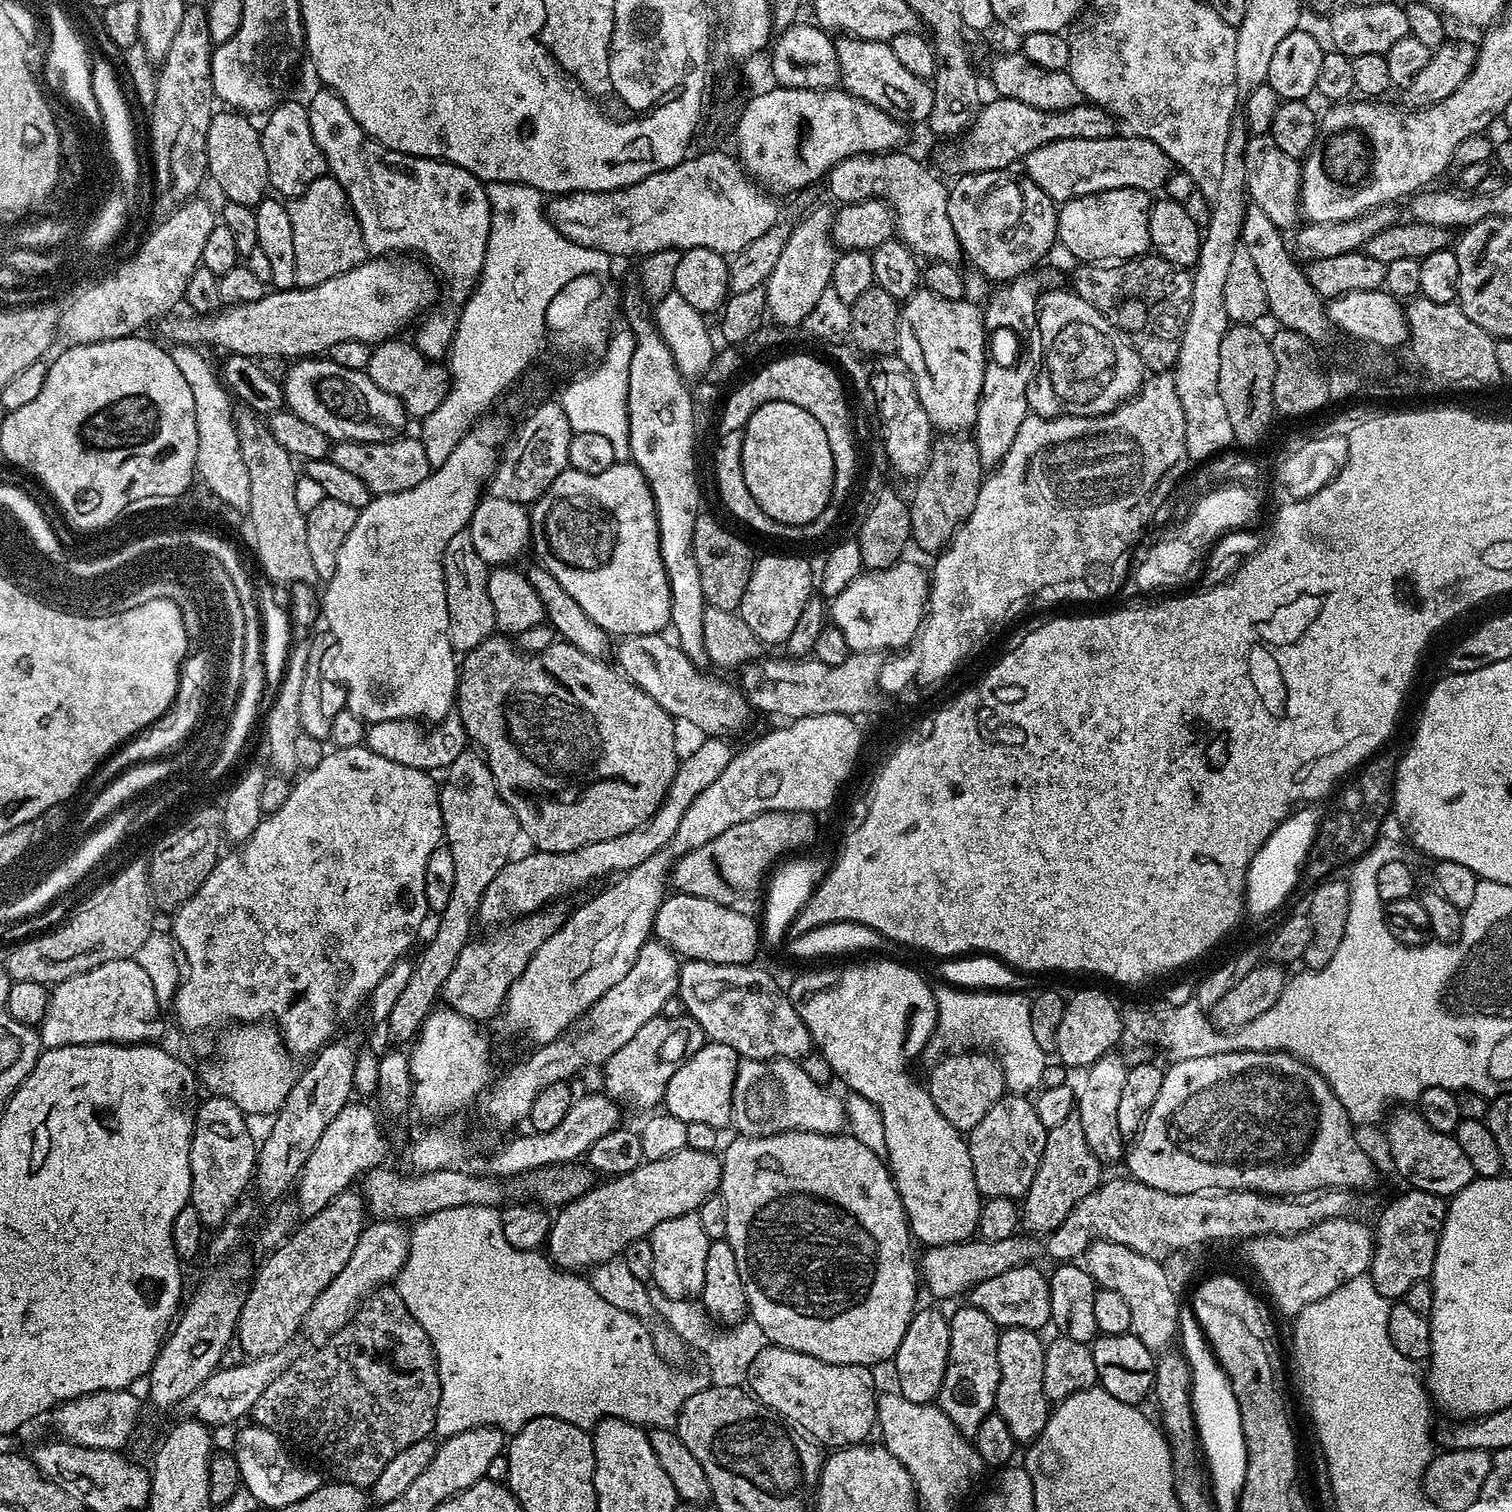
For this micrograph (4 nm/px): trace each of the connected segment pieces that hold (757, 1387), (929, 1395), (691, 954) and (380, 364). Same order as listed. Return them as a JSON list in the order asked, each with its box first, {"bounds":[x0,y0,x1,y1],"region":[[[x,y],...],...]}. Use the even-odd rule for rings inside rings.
[{"bounds":[746,1346,878,1450],"region":[[[767,1346],[749,1366],[746,1384],[751,1395],[767,1406],[769,1412],[783,1418],[789,1425],[799,1428],[805,1436],[825,1449],[835,1450],[867,1441],[868,1431],[871,1428],[873,1431],[877,1423],[878,1391],[876,1392],[876,1380],[872,1377],[872,1372],[871,1367],[863,1364],[831,1364],[789,1348]]]},{"bounds":[894,1307,950,1404],"region":[[[921,1307],[912,1315],[910,1326],[906,1326],[906,1334],[902,1338],[902,1346],[898,1346],[896,1351],[894,1365],[899,1395],[905,1396],[910,1402],[930,1404],[940,1395],[950,1348],[948,1321],[949,1317],[943,1316],[938,1309]]]},{"bounds":[655,895,762,965],"region":[[[669,895],[656,912],[655,939],[690,960],[701,960],[707,964],[751,965],[756,951],[762,948],[761,925],[732,907],[697,896]]]},{"bounds":[366,338,450,418],"region":[[[389,338],[372,348],[370,362],[366,369],[368,376],[386,394],[394,394],[400,400],[409,417],[423,418],[434,414],[442,406],[450,387],[450,372],[443,363],[433,362],[416,349],[415,343],[406,344],[401,338]]]}]

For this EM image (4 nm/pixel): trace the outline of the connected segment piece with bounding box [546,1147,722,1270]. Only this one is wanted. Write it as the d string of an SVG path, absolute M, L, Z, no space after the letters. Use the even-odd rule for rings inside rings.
M690 1147L678 1150L674 1154L670 1154L666 1158L658 1158L657 1160L644 1160L632 1172L621 1172L611 1177L605 1184L597 1183L595 1186L583 1192L577 1200L570 1200L567 1204L559 1209L560 1213L552 1216L552 1226L548 1230L548 1239L546 1241L546 1252L550 1257L553 1265L561 1270L580 1270L576 1268L591 1269L593 1266L603 1265L607 1261L611 1261L617 1254L623 1253L624 1248L630 1242L645 1239L653 1230L659 1226L666 1218L676 1218L687 1212L696 1212L702 1206L702 1202L706 1202L706 1198L717 1195L720 1190L720 1179L722 1178L722 1160L715 1151L703 1152L702 1150L692 1149Z

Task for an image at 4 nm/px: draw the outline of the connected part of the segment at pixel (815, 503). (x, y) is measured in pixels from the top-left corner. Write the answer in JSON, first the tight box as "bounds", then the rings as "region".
{"bounds":[742,402,836,524],"region":[[[766,402],[754,410],[742,430],[742,474],[754,502],[770,519],[780,523],[804,524],[823,517],[833,503],[836,460],[822,422],[794,402]]]}

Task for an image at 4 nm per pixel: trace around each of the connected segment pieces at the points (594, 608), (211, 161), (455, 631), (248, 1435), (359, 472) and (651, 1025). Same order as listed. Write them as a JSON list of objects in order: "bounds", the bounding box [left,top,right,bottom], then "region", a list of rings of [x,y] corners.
[{"bounds":[534,462,671,638],"region":[[[617,462],[614,466],[610,466],[610,470],[602,470],[602,474],[582,474],[578,470],[568,468],[567,471],[559,474],[554,482],[550,483],[543,496],[535,502],[534,516],[539,523],[540,520],[544,523],[541,528],[539,525],[538,540],[540,536],[541,542],[548,547],[548,561],[546,561],[548,572],[554,574],[554,578],[558,578],[562,590],[566,590],[566,594],[570,594],[570,598],[574,598],[574,602],[578,602],[578,606],[582,606],[582,610],[586,610],[586,614],[590,614],[590,618],[594,618],[594,622],[598,622],[598,626],[602,626],[604,632],[616,638],[654,636],[663,633],[665,631],[663,628],[667,629],[671,625],[671,586],[659,548],[659,526],[656,520],[655,499],[647,478],[643,476],[642,470],[636,464]]]},{"bounds":[206,111,269,206],"region":[[[217,111],[209,122],[206,139],[207,175],[209,177],[212,175],[213,182],[224,191],[223,199],[225,201],[233,200],[239,204],[255,206],[265,199],[266,193],[269,191],[266,154],[262,154],[260,128],[252,125],[248,121],[251,119],[239,111],[220,111]]]},{"bounds":[444,530,497,654],"region":[[[467,530],[454,534],[446,542],[444,551],[444,585],[446,586],[446,610],[450,614],[450,638],[457,653],[467,654],[497,631],[494,605],[488,593],[490,566],[474,548],[474,538]]]},{"bounds":[234,1428,322,1510],"region":[[[244,1428],[236,1436],[234,1455],[238,1462],[238,1470],[243,1487],[256,1500],[257,1505],[279,1510],[282,1506],[290,1506],[319,1488],[322,1480],[312,1472],[307,1472],[300,1464],[295,1464],[288,1457],[280,1440],[268,1428]]]},{"bounds":[330,435,434,497],"region":[[[415,435],[403,436],[382,440],[378,444],[341,440],[331,445],[330,459],[334,466],[354,474],[362,482],[362,486],[372,491],[373,497],[398,494],[402,490],[418,486],[418,482],[425,480],[434,471],[426,458],[422,442]]]},{"bounds":[602,1015,702,1110],"region":[[[668,1015],[650,1018],[650,1022],[646,1022],[646,1026],[642,1026],[642,1030],[638,1030],[638,1034],[626,1042],[626,1046],[622,1046],[609,1060],[604,1061],[602,1086],[607,1095],[620,1102],[633,1100],[638,1107],[648,1108],[644,1110],[655,1109],[663,1101],[666,1086],[670,1078],[674,1078],[674,1070],[678,1070],[678,1066],[682,1066],[686,1057],[702,1043],[701,1030],[691,1016]]]}]

